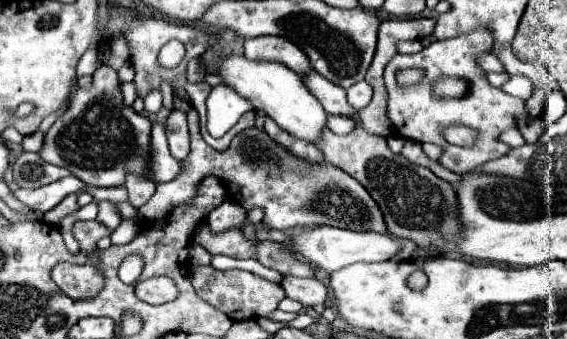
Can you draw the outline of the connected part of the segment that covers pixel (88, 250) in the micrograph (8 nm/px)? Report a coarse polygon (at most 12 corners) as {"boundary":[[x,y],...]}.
{"boundary":[[75,221],[73,237],[85,255],[97,253],[97,241],[111,233],[97,221]]}

